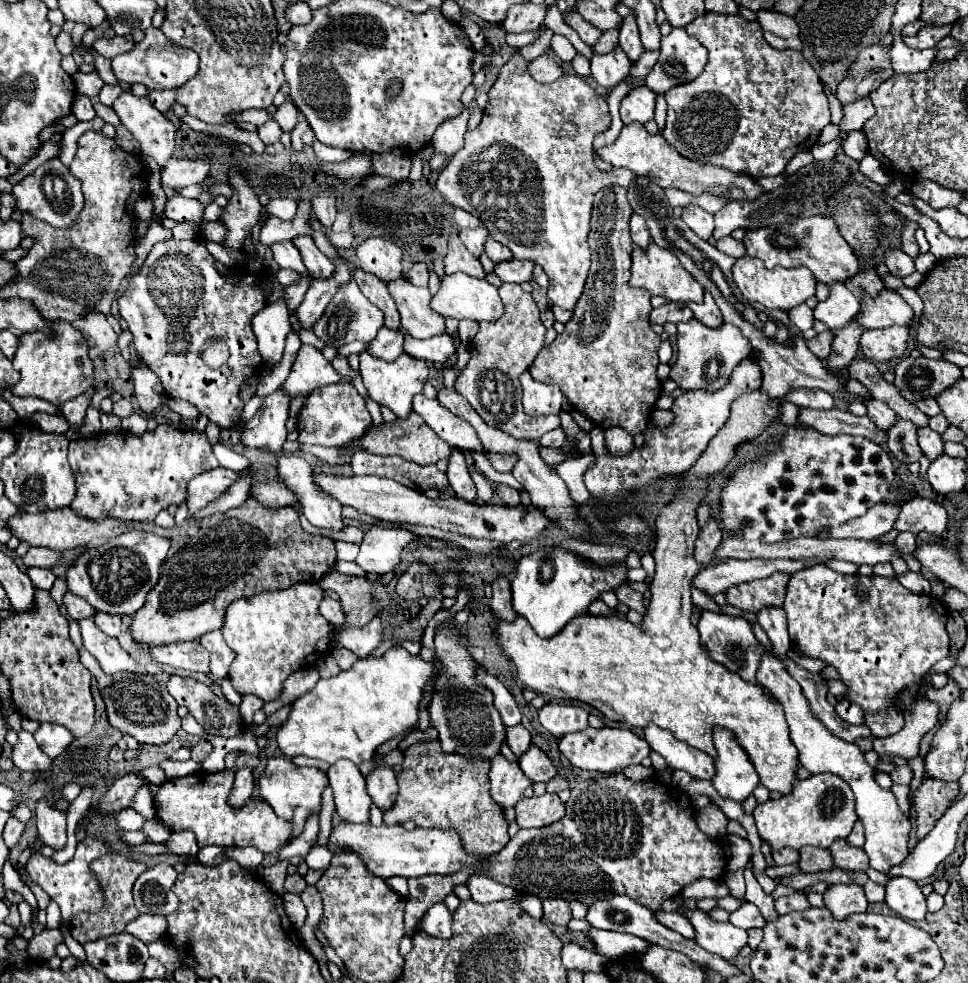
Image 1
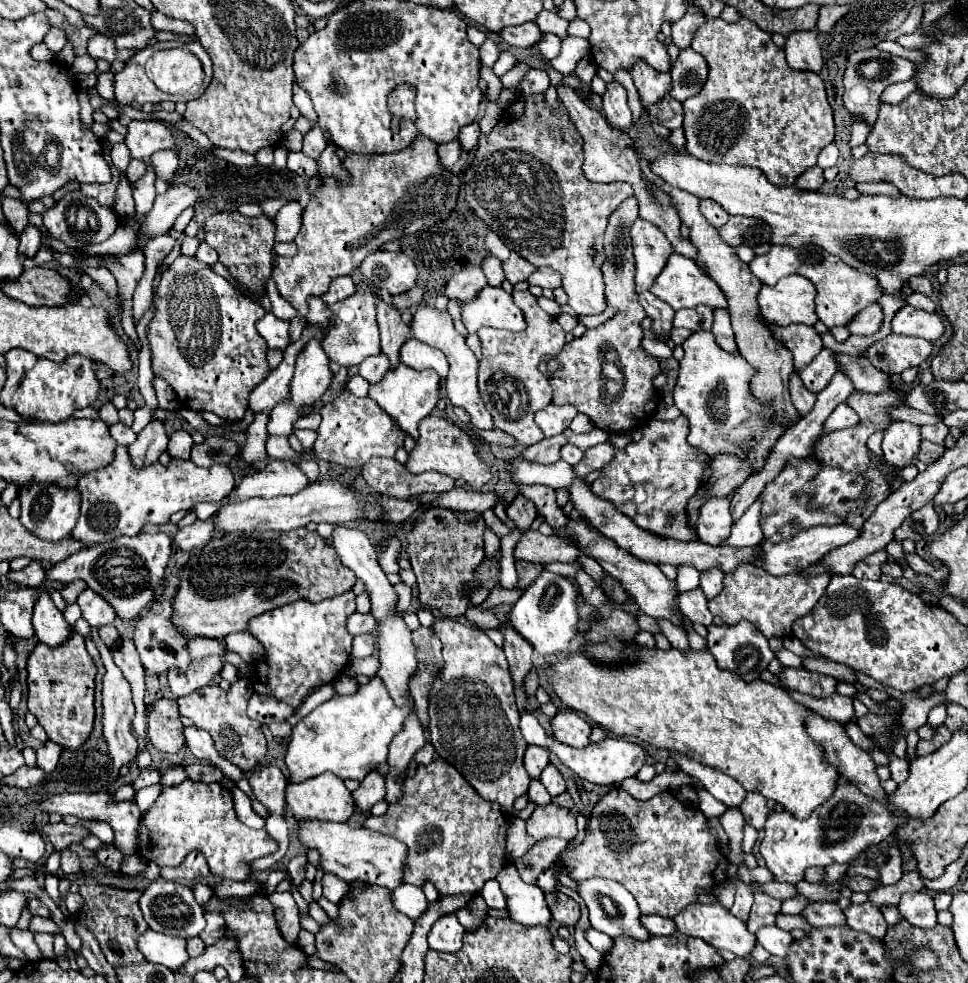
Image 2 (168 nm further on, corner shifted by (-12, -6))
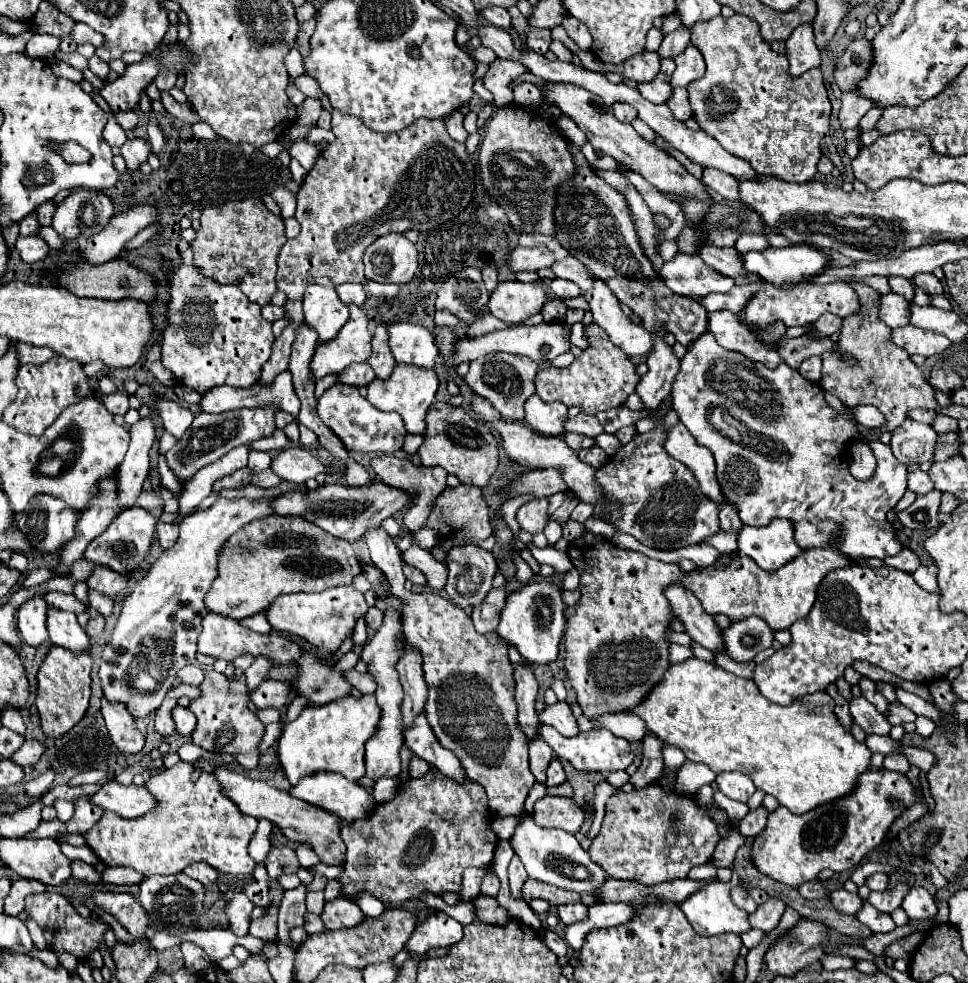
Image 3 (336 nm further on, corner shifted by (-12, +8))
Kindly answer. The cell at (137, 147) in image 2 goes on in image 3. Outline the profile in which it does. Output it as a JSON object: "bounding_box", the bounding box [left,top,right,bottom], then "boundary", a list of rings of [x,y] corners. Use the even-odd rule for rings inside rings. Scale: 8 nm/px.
{"bounding_box":[120,138,150,170],"boundary":[[[134,138],[134,140],[126,140],[124,146],[120,148],[122,158],[126,160],[126,168],[128,170],[138,170],[138,166],[150,156],[150,146],[146,138]]]}

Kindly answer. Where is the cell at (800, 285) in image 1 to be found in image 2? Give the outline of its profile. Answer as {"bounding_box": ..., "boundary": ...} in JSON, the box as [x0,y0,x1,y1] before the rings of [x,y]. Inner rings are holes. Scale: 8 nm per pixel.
{"bounding_box":[758,276,818,326],"boundary":[[[786,276],[782,278],[776,286],[762,286],[760,290],[760,296],[758,296],[758,304],[760,304],[760,310],[762,310],[762,316],[770,322],[770,324],[776,324],[776,326],[788,326],[788,324],[808,324],[808,326],[814,326],[818,316],[814,312],[814,298],[816,298],[816,288],[814,284],[804,278],[804,276]]]}

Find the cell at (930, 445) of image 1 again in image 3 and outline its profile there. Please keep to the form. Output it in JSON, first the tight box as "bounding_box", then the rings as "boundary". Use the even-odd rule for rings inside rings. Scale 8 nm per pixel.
{"bounding_box":[908,410,936,424],"boundary":[[[910,410],[908,418],[916,420],[916,422],[924,422],[924,424],[932,424],[936,418],[936,410]]]}

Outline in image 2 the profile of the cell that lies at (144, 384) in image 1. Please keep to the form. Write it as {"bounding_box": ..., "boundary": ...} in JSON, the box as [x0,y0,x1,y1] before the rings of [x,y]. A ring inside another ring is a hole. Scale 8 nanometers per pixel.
{"bounding_box":[128,418,168,468],"boundary":[[[152,418],[152,422],[142,432],[138,432],[136,442],[128,446],[128,454],[134,468],[144,468],[158,462],[158,456],[166,450],[166,446],[168,436],[164,432],[164,424]]]}

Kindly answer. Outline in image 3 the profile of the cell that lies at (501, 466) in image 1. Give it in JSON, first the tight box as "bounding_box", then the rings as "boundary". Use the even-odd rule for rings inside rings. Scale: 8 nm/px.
{"bounding_box":[564,414,604,438],"boundary":[[[578,414],[576,418],[568,418],[564,422],[564,430],[584,434],[584,436],[590,436],[590,438],[596,438],[598,434],[604,432],[604,428],[596,420],[596,416],[588,416],[588,414]]]}

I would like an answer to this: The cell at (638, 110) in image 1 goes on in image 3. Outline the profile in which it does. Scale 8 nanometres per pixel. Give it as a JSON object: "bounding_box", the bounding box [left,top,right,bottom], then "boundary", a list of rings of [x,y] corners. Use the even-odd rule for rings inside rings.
{"bounding_box":[666,88,692,120],"boundary":[[[672,88],[672,96],[668,98],[666,106],[672,110],[676,120],[686,120],[692,116],[692,108],[688,102],[688,92],[686,88]]]}

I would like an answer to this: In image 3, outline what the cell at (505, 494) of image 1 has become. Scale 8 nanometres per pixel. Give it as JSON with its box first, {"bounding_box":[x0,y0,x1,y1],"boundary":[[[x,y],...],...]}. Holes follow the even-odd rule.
{"bounding_box":[516,498,548,534],"boundary":[[[534,498],[528,504],[520,506],[520,510],[516,514],[516,520],[518,520],[520,528],[530,532],[530,534],[542,532],[544,524],[546,524],[546,508],[548,508],[546,498]]]}

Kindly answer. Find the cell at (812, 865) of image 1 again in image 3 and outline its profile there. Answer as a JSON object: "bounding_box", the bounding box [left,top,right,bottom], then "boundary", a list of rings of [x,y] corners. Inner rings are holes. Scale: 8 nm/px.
{"bounding_box":[866,872,888,892],"boundary":[[[876,872],[876,874],[868,876],[866,886],[868,886],[870,890],[878,890],[878,892],[882,892],[882,890],[886,890],[886,888],[888,888],[888,876],[886,876],[886,874],[882,874],[882,872]]]}

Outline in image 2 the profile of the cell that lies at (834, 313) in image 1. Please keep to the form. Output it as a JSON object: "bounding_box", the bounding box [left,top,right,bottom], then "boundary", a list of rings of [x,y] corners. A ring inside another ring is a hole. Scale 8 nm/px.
{"bounding_box":[848,304,884,336],"boundary":[[[872,304],[868,308],[864,308],[862,312],[858,312],[852,322],[848,324],[848,330],[852,334],[862,334],[862,336],[868,336],[868,334],[876,334],[880,330],[884,322],[884,312],[882,312],[882,306],[880,304]]]}

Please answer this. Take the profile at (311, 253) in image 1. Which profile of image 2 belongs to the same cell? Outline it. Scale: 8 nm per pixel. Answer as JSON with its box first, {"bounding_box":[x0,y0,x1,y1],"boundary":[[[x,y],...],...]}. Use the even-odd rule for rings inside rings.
{"bounding_box":[322,276,356,304],"boundary":[[[340,276],[332,282],[330,290],[322,296],[322,300],[326,304],[334,304],[334,302],[340,302],[340,300],[346,300],[348,296],[352,296],[352,292],[356,292],[354,288],[354,282],[350,276]]]}

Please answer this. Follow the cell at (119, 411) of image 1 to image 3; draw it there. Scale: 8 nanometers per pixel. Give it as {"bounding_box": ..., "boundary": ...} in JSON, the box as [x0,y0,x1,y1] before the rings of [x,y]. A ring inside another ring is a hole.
{"bounding_box":[100,392,130,414],"boundary":[[[114,392],[114,394],[108,394],[108,396],[102,396],[100,398],[104,402],[104,406],[112,412],[112,414],[126,414],[126,410],[130,408],[128,406],[128,394],[126,392]]]}

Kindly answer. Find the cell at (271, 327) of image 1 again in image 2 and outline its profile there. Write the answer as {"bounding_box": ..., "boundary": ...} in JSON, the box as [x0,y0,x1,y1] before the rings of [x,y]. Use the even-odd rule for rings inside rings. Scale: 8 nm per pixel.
{"bounding_box":[256,312,288,348],"boundary":[[[266,312],[264,318],[258,320],[256,328],[260,336],[268,342],[268,348],[286,348],[288,346],[288,322],[278,320],[272,312]]]}

